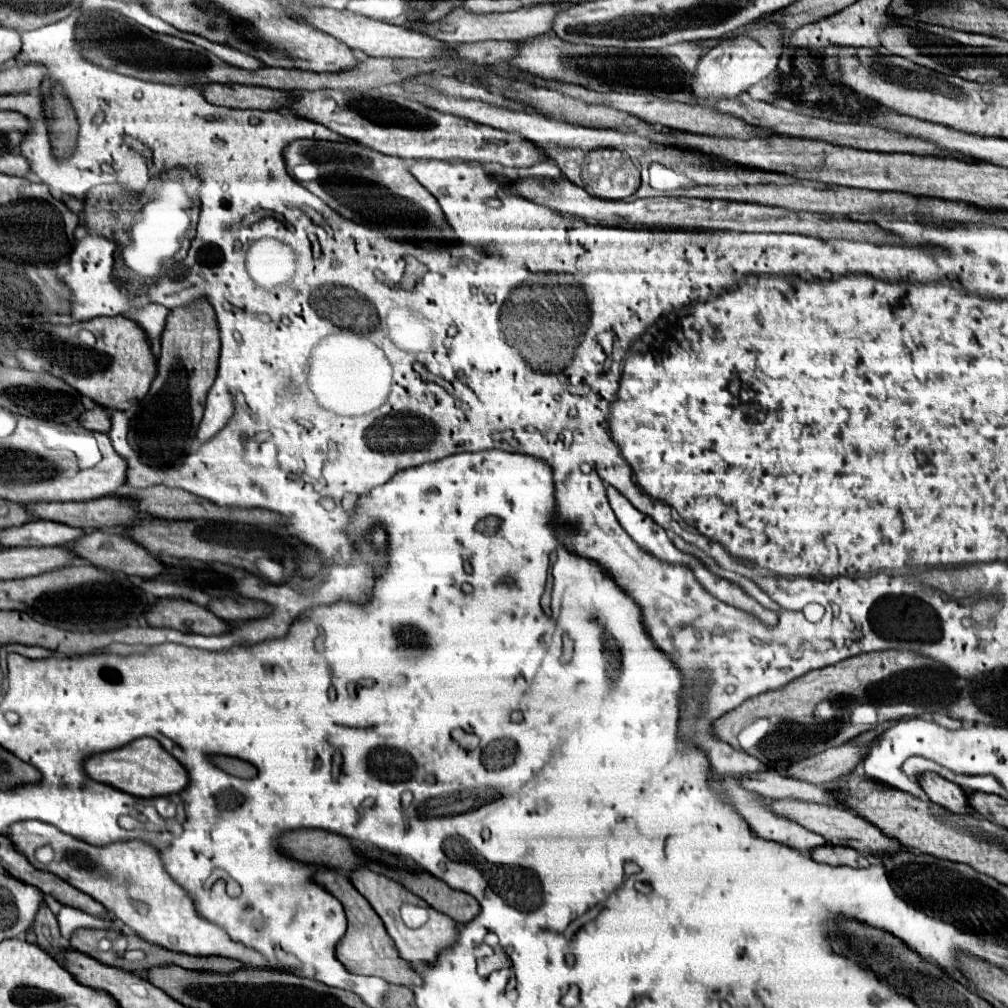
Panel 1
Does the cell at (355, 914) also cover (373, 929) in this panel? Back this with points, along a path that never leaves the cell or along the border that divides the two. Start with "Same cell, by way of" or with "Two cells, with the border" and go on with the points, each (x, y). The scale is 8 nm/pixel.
Same cell, by way of (366, 920)

